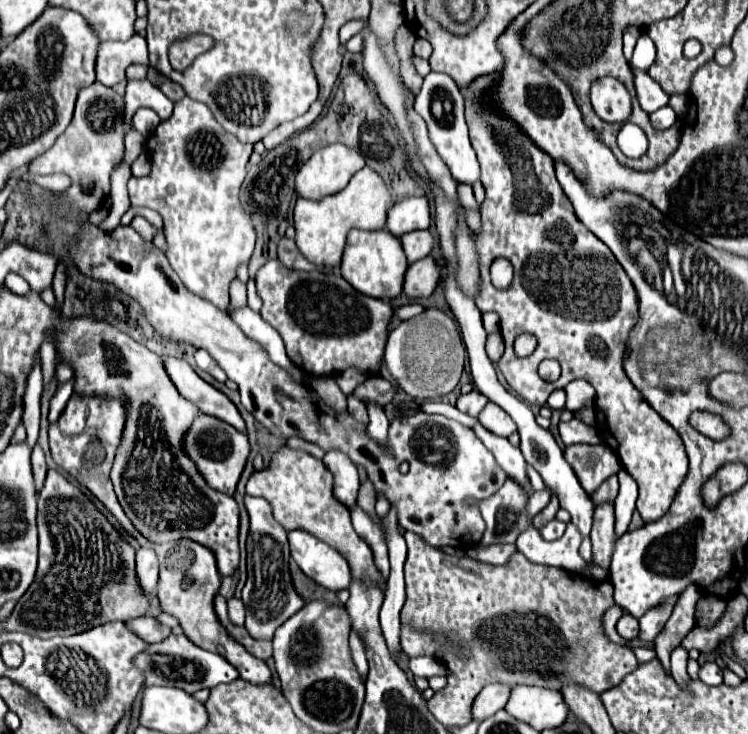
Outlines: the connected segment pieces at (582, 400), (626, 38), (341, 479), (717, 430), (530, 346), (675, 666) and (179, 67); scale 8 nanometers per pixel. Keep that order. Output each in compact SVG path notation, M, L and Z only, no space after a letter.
M577 379L577 381L571 381L567 387L565 387L565 393L567 393L567 409L569 411L581 411L585 407L593 407L595 405L595 389L583 381L583 379Z
M637 27L625 29L625 35L623 35L623 53L625 53L625 59L627 61L632 58L634 47L641 33L642 30L637 29Z
M327 453L323 457L323 463L333 473L333 495L337 497L337 501L347 507L353 507L357 503L359 493L357 467L343 453Z
M693 411L689 421L695 429L699 429L703 435L711 437L711 439L725 439L725 435L731 433L729 425L715 413L707 413L707 411Z
M521 333L521 335L515 339L515 353L517 353L519 357L529 355L535 347L537 347L537 339L535 339L533 335L529 335L529 333Z
M679 645L673 649L671 653L671 673L673 673L673 679L675 683L683 689L683 691L689 691L689 673L687 673L687 651Z
M197 35L197 37L189 37L189 41L173 43L173 47L169 49L171 67L175 71L185 71L195 57L199 57L201 53L207 53L213 45L215 45L213 39L207 35Z

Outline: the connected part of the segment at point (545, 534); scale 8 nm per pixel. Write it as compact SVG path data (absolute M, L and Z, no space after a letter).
M551 519L539 529L539 533L545 541L555 541L565 533L565 523L561 523L559 519Z

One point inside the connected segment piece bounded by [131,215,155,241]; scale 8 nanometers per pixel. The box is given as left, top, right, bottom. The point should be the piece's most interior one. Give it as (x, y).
(139, 224)

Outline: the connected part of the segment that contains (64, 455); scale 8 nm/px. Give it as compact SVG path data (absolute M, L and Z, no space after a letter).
M73 393L59 421L49 425L49 447L55 463L69 475L73 475L83 487L87 487L135 537L137 535L135 527L121 509L109 479L109 469L119 449L123 427L125 427L125 403L121 399L91 399L81 393Z

